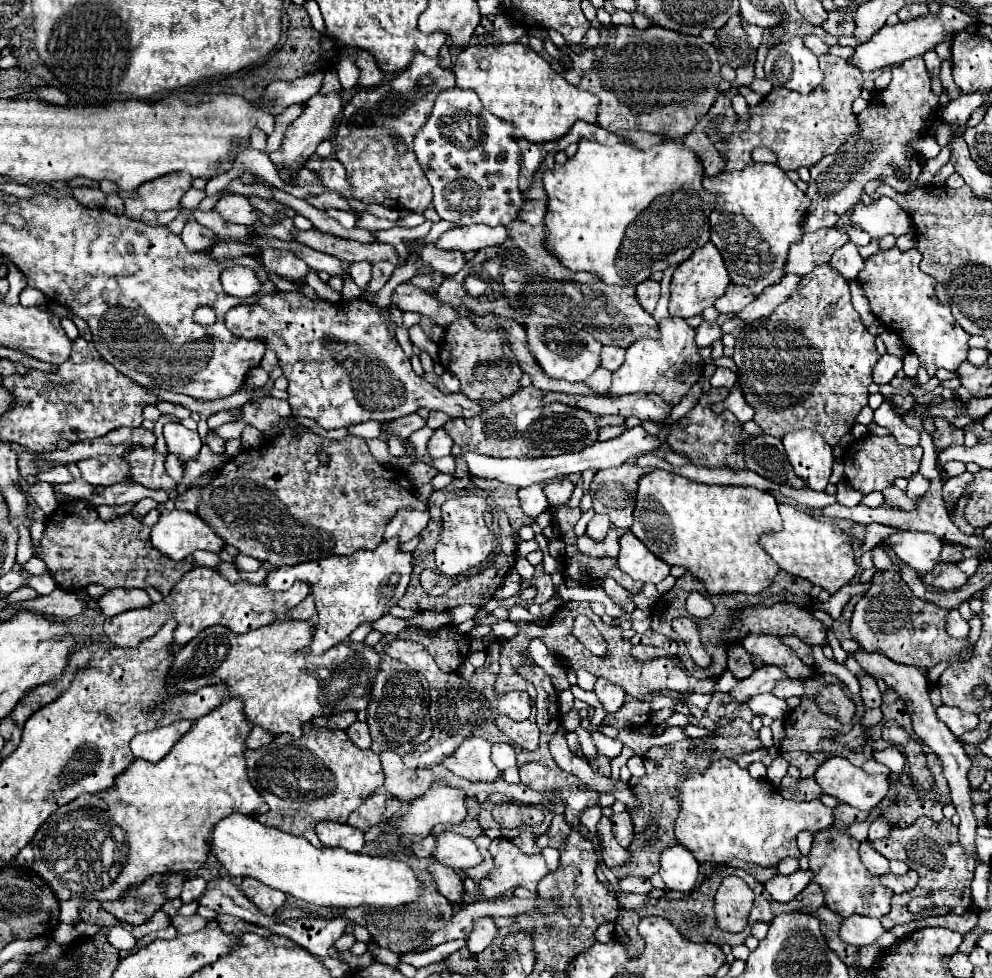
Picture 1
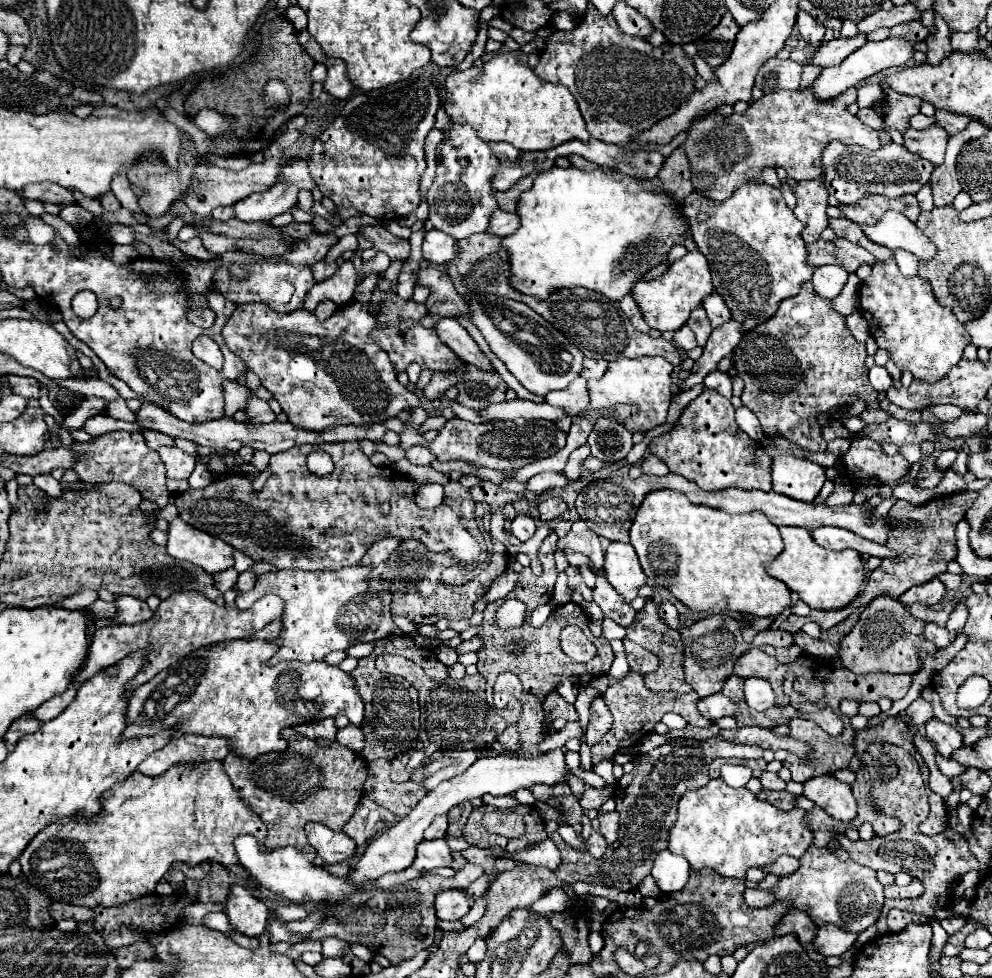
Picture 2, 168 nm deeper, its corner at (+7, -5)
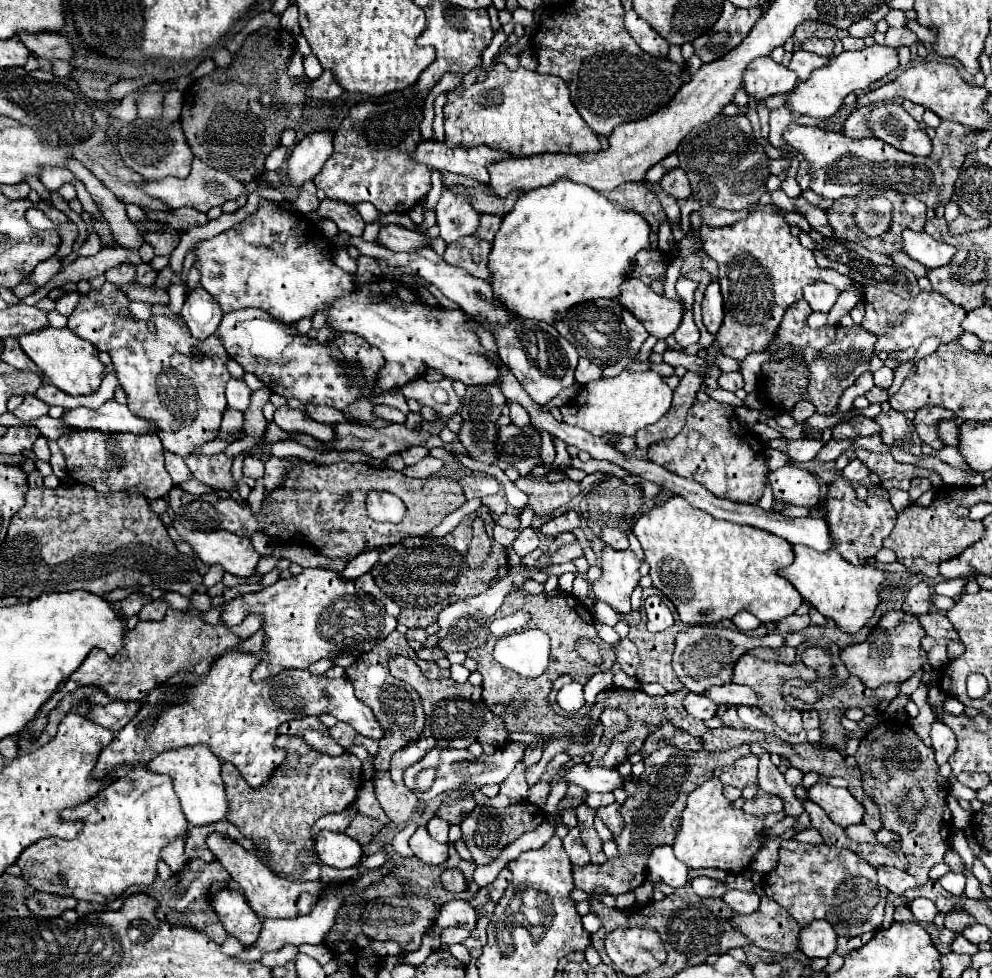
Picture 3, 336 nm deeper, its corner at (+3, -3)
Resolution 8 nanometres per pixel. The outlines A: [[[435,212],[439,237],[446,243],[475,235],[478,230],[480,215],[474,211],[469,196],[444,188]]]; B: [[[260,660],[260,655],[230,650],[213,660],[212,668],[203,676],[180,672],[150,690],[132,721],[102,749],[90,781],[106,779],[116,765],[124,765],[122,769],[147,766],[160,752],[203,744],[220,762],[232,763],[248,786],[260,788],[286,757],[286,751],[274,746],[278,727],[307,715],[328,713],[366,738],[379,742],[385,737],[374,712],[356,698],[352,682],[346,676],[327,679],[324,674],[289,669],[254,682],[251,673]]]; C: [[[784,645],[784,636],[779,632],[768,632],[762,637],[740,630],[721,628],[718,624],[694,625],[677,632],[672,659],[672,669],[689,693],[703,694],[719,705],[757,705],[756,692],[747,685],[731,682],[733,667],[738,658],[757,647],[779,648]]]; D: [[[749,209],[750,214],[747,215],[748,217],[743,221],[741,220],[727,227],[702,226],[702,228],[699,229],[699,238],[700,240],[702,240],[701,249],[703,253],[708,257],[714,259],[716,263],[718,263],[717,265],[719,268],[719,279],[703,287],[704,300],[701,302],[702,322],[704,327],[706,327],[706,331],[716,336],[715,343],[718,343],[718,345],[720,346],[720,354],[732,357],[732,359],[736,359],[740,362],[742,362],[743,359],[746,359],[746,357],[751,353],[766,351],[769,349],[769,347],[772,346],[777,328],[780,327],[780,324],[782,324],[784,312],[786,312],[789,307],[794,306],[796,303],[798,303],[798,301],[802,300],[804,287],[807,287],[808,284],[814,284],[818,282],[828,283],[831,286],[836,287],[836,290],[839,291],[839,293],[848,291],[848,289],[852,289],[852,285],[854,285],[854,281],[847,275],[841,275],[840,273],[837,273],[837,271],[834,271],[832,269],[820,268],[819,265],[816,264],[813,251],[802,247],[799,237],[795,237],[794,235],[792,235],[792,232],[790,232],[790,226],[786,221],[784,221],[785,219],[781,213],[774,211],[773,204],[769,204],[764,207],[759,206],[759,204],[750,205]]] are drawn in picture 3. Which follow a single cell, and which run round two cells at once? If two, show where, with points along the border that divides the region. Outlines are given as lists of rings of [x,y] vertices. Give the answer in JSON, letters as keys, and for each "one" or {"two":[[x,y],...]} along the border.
{"A":"one","B":"one","C":{"two":[[731,682],[709,686],[703,693]]},"D":{"two":[[717,281],[722,298],[723,317],[715,335]]}}

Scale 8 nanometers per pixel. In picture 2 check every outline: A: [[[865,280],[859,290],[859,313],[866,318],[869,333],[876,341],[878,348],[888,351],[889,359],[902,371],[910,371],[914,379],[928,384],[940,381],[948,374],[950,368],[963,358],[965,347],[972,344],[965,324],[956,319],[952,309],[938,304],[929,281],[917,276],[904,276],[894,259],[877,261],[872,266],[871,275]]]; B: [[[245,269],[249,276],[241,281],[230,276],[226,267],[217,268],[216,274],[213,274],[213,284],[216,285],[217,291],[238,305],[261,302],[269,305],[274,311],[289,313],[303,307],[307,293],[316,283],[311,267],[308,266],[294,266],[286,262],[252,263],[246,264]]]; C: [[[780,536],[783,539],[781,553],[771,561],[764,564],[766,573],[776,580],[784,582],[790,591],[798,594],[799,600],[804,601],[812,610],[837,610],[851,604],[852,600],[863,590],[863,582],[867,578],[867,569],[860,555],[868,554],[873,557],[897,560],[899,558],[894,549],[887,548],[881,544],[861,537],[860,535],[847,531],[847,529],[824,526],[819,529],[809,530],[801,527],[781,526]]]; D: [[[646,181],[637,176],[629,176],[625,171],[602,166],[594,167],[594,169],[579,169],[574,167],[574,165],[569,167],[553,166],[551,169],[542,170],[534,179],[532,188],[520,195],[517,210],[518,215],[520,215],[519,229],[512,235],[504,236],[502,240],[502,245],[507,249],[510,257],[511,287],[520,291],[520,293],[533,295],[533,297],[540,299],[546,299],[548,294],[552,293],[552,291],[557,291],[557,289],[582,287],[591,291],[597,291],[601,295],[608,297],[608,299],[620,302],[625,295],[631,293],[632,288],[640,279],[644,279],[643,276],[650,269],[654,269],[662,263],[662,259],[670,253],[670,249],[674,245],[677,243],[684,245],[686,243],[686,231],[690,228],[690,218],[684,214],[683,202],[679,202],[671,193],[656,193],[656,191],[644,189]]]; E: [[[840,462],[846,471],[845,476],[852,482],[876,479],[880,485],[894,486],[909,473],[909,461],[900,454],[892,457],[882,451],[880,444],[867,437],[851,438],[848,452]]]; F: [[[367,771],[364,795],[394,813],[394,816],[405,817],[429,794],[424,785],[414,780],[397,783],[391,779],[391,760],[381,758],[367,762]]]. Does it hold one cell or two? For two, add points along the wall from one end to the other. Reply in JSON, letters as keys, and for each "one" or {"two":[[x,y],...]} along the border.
{"A":"one","B":"one","C":{"two":[[811,530],[811,535],[823,547],[835,550],[853,548],[861,554]]},"D":"one","E":"one","F":"one"}

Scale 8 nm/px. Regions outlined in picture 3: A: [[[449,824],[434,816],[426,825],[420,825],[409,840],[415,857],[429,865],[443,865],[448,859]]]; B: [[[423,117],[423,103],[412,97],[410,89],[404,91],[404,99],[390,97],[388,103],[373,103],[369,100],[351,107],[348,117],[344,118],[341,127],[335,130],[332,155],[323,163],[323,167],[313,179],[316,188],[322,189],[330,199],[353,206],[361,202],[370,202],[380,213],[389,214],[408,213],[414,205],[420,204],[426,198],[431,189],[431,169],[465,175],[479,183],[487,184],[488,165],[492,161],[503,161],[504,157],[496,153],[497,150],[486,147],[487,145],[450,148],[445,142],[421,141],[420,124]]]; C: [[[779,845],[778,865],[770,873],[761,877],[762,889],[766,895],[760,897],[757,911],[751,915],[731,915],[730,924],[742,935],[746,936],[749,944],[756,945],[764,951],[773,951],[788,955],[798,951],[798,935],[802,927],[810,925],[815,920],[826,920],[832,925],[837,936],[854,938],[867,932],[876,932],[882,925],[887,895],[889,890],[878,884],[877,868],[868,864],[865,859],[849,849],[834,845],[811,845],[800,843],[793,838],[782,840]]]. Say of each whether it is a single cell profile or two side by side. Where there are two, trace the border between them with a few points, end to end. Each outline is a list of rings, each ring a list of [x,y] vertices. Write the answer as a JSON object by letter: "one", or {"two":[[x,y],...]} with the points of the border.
{"A":{"two":[[425,825],[427,831],[434,838],[447,844]]},"B":{"two":[[422,141],[415,147],[410,156],[417,162],[426,164],[431,168]]},"C":{"two":[[766,895],[777,902],[794,921],[802,926]]}}

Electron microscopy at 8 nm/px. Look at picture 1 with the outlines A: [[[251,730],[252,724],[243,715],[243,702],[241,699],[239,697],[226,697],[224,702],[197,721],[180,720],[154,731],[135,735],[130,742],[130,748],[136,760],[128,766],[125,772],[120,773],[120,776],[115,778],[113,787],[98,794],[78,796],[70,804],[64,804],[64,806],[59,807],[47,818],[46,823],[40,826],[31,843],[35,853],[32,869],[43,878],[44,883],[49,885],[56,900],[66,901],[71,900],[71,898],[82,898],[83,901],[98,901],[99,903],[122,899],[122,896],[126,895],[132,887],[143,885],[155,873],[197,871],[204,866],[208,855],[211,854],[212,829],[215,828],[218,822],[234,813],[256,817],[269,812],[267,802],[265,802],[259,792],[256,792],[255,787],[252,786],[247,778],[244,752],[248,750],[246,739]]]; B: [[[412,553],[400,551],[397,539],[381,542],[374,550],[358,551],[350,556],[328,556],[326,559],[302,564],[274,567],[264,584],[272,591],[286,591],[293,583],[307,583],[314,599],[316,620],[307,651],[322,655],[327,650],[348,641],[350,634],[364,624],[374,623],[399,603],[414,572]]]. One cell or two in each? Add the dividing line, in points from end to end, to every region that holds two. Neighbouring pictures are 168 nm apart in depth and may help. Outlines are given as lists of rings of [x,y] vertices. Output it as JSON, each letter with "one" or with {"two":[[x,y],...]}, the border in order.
{"A":{"two":[[194,721],[192,726],[156,763],[150,763],[145,759],[136,759]]},"B":"one"}

